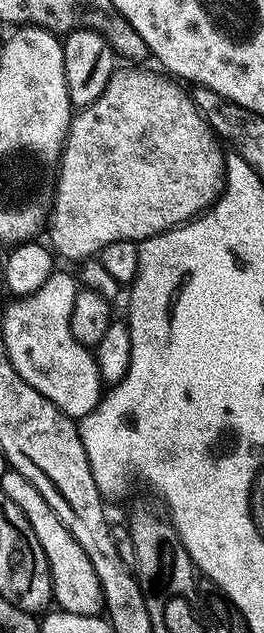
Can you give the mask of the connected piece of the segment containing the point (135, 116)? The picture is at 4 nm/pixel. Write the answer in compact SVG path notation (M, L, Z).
M144 67L126 68L130 69L115 68L100 99L81 106L71 116L70 130L57 162L54 210L48 213L49 244L59 258L90 259L108 247L108 243L120 239L141 243L147 237L155 237L165 229L173 229L198 216L201 210L210 208L226 188L227 158L222 158L216 134L200 115L189 92L173 85L176 83L165 76L157 77L140 69Z

